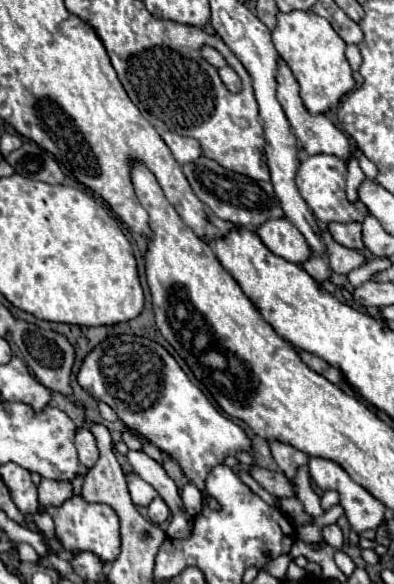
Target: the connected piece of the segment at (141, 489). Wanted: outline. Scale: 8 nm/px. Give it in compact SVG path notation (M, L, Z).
M137 474L127 476L127 480L129 480L129 494L131 494L131 500L135 506L147 506L157 496L155 488L145 484Z

